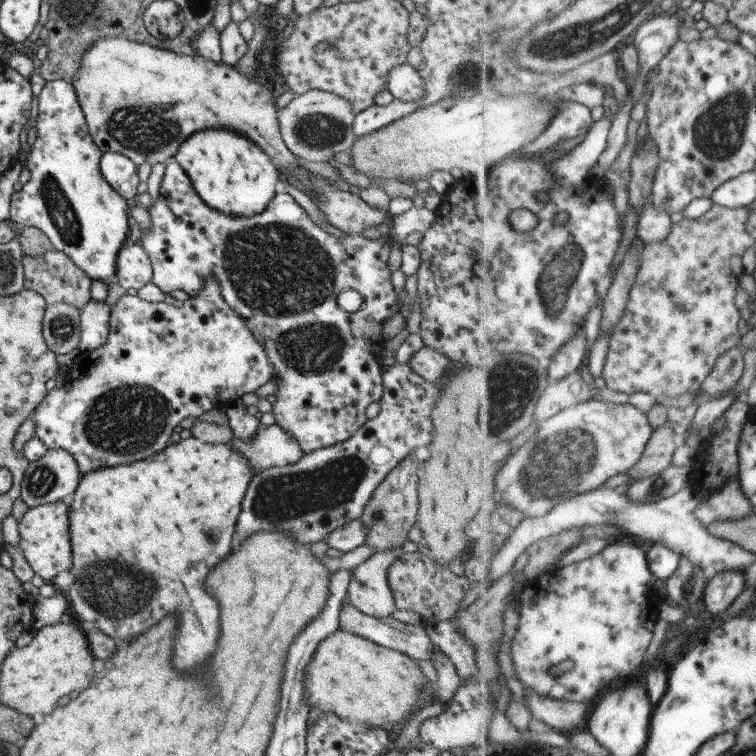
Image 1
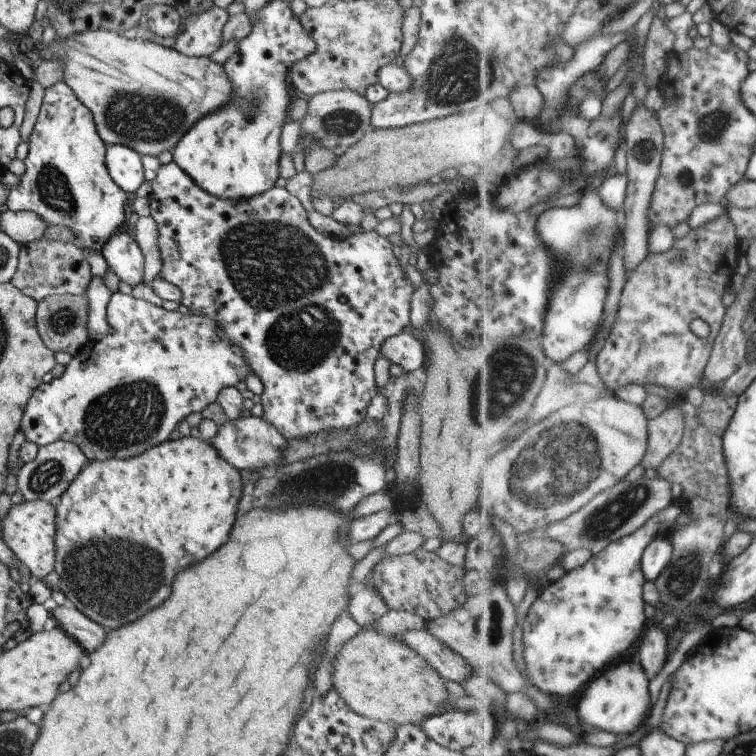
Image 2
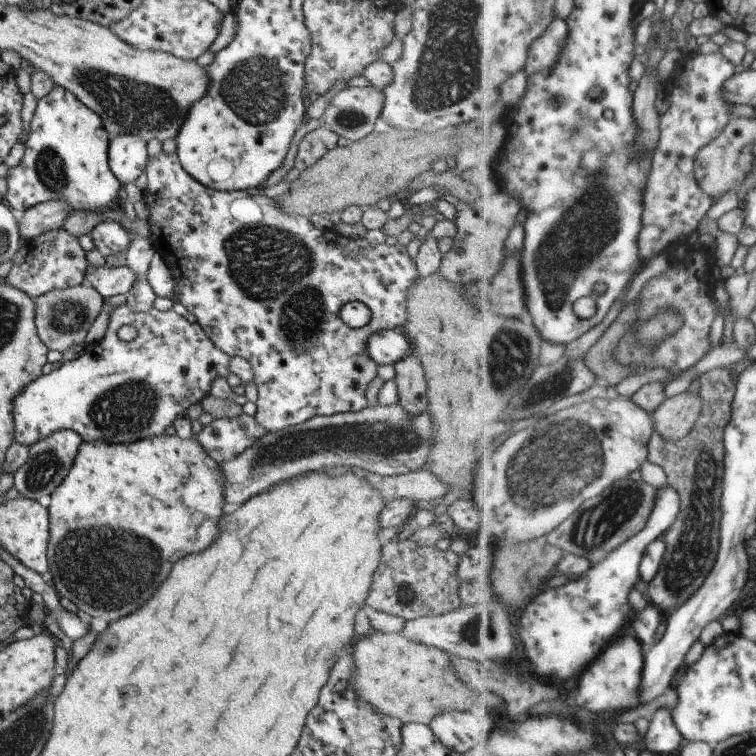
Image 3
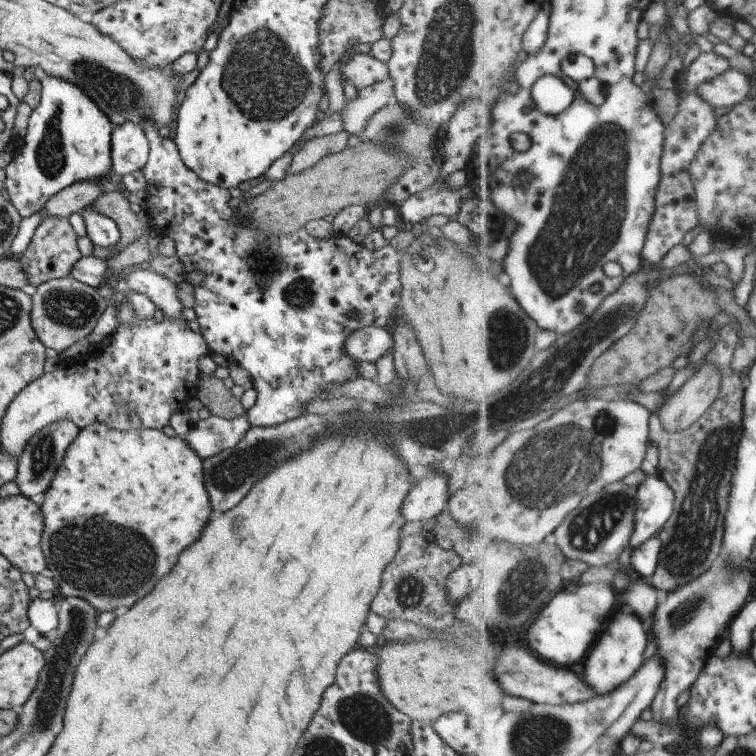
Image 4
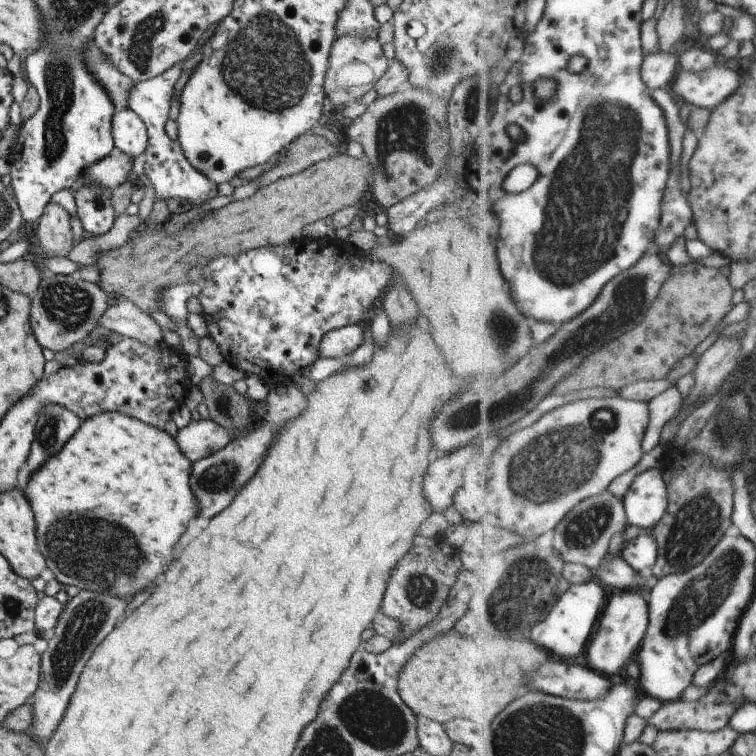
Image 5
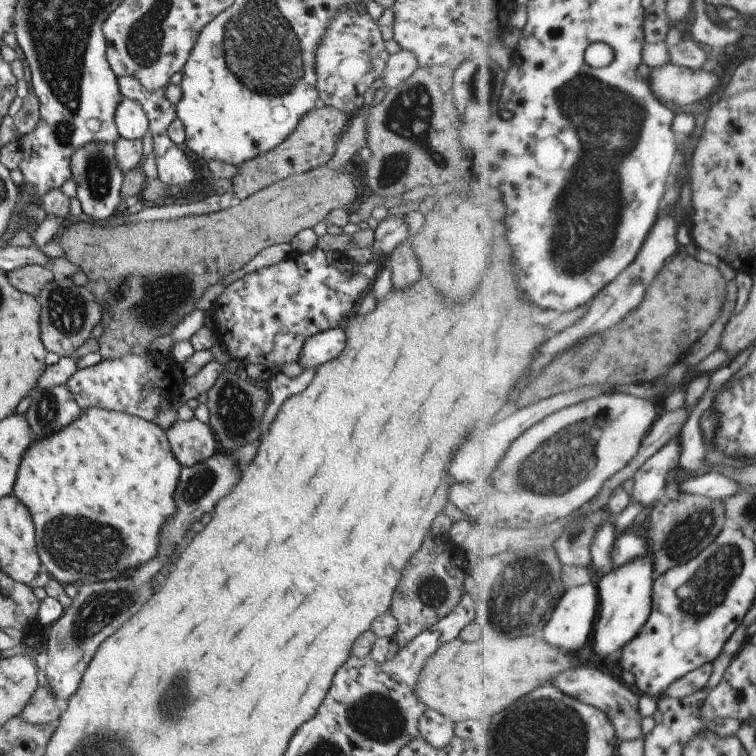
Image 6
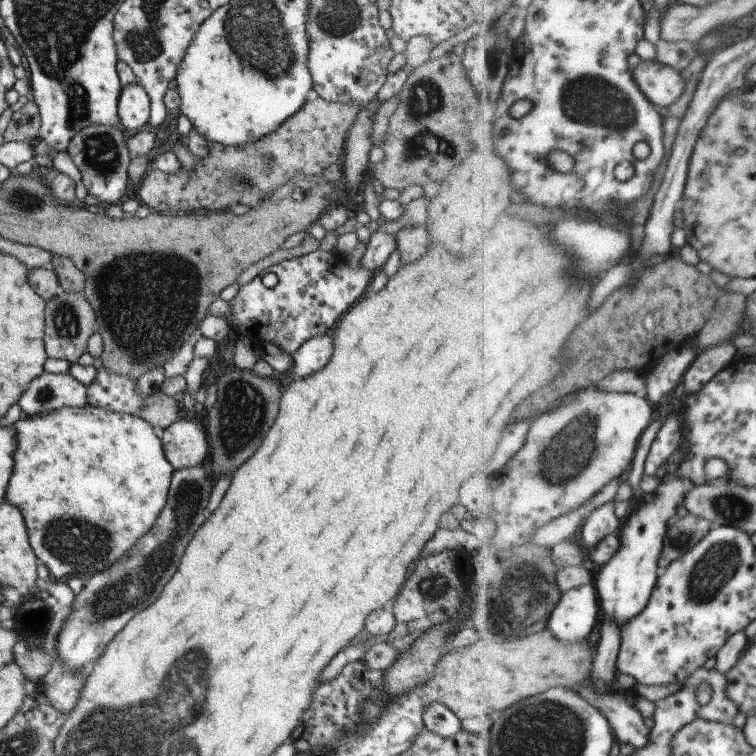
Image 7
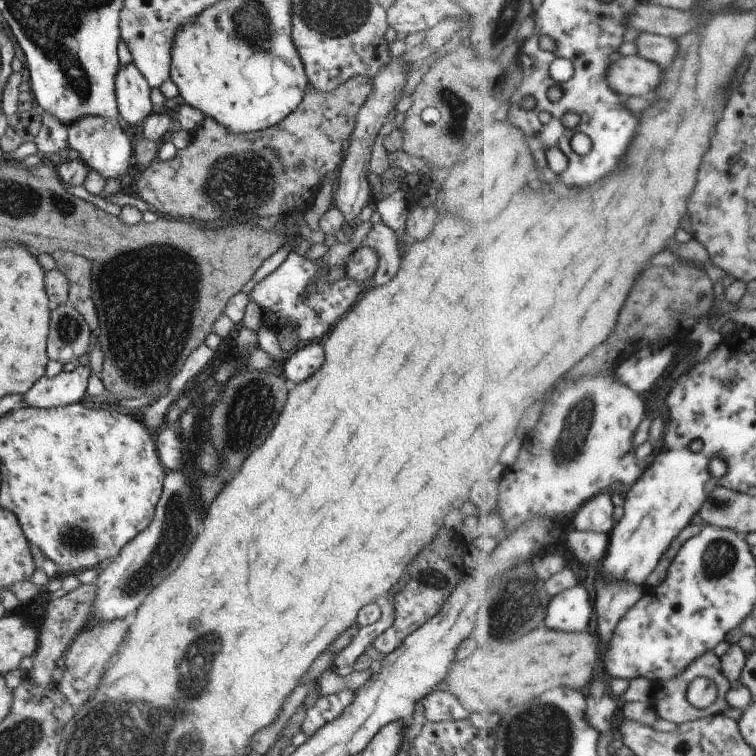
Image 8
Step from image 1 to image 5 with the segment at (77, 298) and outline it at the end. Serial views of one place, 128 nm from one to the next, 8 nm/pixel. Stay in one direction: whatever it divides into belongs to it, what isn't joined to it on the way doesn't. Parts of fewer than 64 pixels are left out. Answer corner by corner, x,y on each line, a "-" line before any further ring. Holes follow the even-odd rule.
47,204
42,216
35,223
32,247
36,254
42,254
46,260
56,256
66,257
76,244
73,240
73,228
68,211
60,204

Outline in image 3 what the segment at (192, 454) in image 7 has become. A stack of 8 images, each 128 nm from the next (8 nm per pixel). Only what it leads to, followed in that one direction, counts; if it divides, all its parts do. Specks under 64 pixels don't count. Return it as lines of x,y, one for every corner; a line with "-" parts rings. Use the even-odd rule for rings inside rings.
246,413
234,418
213,419
208,426
202,427
195,439
202,444
206,454
219,463
236,458
267,432

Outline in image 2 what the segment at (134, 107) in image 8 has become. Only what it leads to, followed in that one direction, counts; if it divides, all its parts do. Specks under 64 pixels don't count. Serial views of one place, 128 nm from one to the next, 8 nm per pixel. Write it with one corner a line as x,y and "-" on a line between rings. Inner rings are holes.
108,145
105,166
112,181
124,193
136,193
145,181
141,157
132,148

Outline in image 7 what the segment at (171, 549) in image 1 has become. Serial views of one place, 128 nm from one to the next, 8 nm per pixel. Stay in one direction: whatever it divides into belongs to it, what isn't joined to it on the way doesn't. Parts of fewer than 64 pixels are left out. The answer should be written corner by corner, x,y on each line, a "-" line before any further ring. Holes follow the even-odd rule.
90,404
82,408
58,408
48,414
38,416
23,415
20,420
12,424
16,429
16,450
14,450
14,468
12,478
6,488
5,501
20,510
27,526
30,546
37,558
47,566
51,578
57,580
69,579
72,576
87,577
96,574
107,568
112,562
122,558
142,536
150,532
158,514
166,506
168,500
168,486
170,486
174,468
166,458
159,432
138,415
120,414
102,407
95,407

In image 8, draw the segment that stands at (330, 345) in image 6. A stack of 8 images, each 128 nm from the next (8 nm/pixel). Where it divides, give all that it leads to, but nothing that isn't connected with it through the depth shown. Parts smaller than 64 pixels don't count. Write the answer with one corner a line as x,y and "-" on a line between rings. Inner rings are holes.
322,342
308,343
295,348
288,356
284,364
284,376
289,385
296,385
322,366
324,362
324,348

